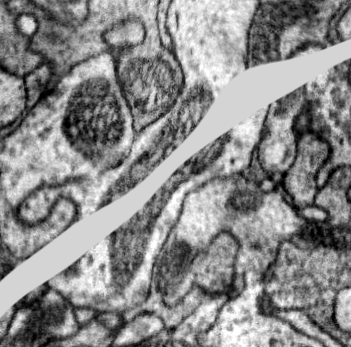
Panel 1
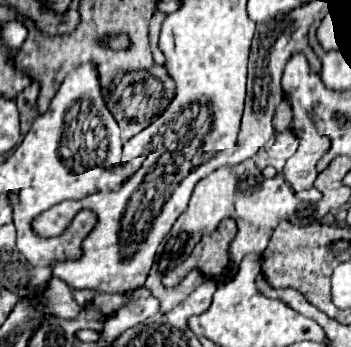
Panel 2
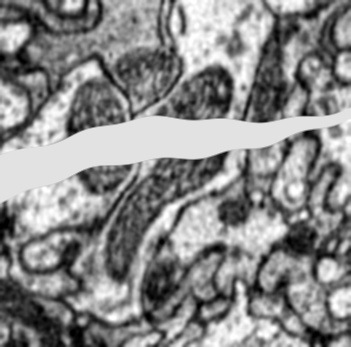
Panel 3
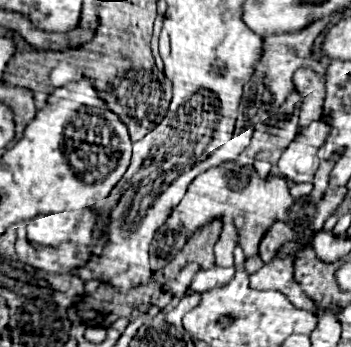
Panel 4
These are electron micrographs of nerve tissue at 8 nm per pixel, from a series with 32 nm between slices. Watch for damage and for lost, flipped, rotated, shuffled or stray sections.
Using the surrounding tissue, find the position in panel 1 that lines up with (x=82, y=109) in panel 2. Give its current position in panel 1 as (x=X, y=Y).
(x=93, y=92)

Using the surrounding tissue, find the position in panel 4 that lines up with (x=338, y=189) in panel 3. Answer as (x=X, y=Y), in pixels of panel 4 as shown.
(x=348, y=165)

